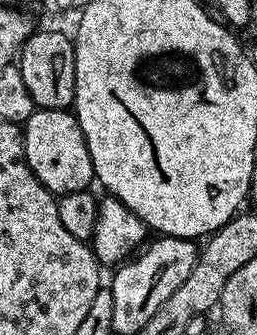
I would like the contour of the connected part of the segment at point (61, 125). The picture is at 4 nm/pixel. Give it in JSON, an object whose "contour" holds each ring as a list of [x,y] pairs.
{"contour":[[[35,109],[33,116],[24,124],[22,143],[28,168],[32,168],[36,180],[40,180],[51,194],[61,196],[84,190],[95,181],[92,156],[88,152],[84,132],[70,110]]]}

